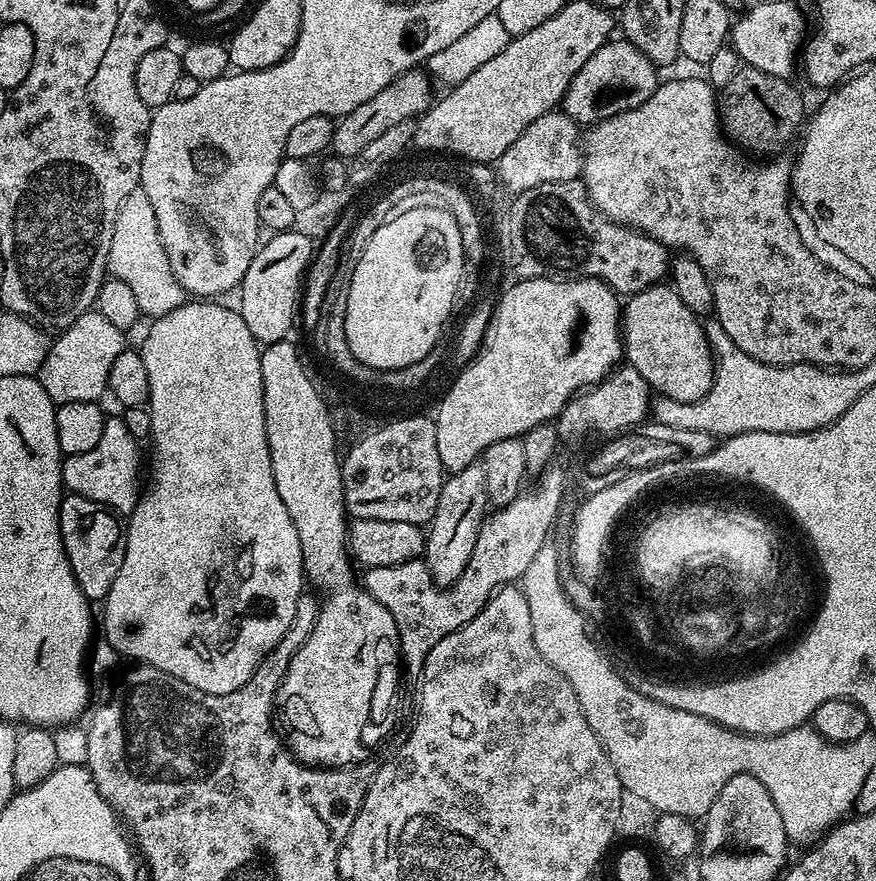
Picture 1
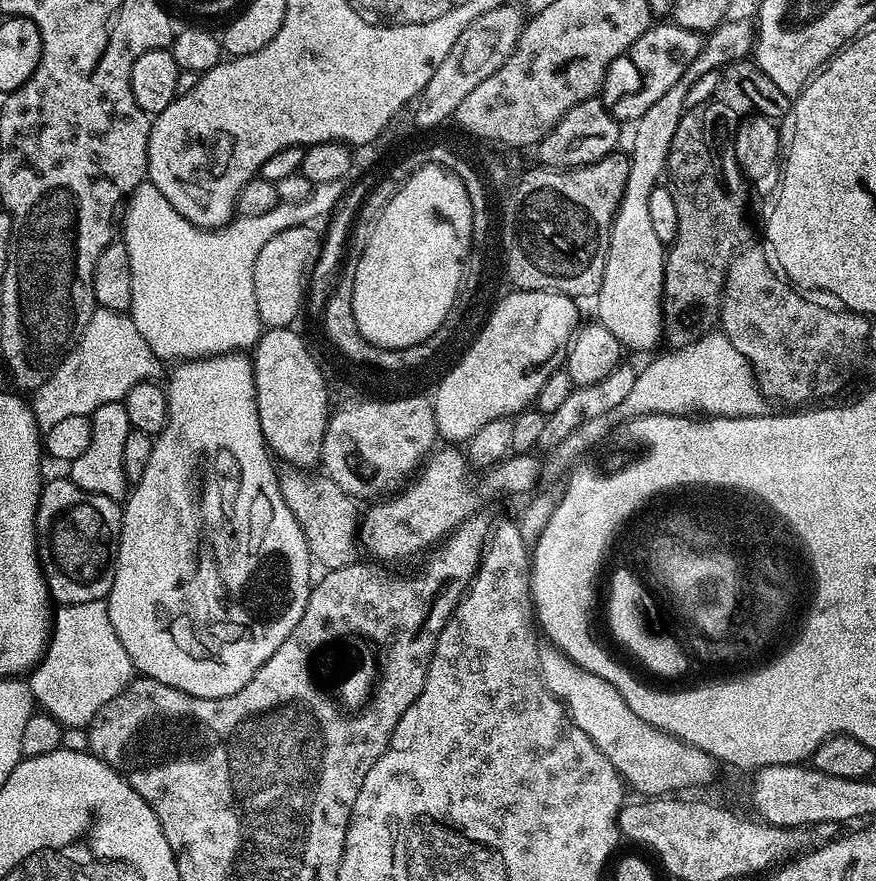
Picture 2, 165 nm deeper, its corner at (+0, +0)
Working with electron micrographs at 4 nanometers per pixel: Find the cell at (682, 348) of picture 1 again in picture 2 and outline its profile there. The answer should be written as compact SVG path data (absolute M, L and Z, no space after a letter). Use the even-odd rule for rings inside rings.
M725 19L724 23L719 24L717 28L713 28L711 32L707 33L698 58L694 58L694 62L690 62L686 74L682 74L682 78L678 78L678 82L674 82L674 86L670 86L670 90L666 90L666 94L662 94L662 98L658 98L658 102L654 102L654 106L650 106L650 110L646 110L646 114L642 114L642 118L634 121L636 133L632 136L630 174L626 178L620 205L616 208L616 217L612 220L606 270L602 274L602 286L594 297L596 312L600 315L597 316L599 323L604 324L606 330L610 330L610 334L614 334L614 338L618 338L625 349L637 348L640 352L649 351L648 353L651 353L653 351L651 348L656 343L661 343L664 335L664 315L662 314L660 299L664 293L664 253L666 245L658 238L658 234L654 234L654 230L650 226L650 194L661 183L668 167L670 142L674 142L674 134L678 131L678 122L682 122L687 109L686 92L690 90L694 82L698 81L698 78L702 77L702 74L707 74L716 69L723 69L729 64L747 61L753 55L753 21L751 19L732 19Z

